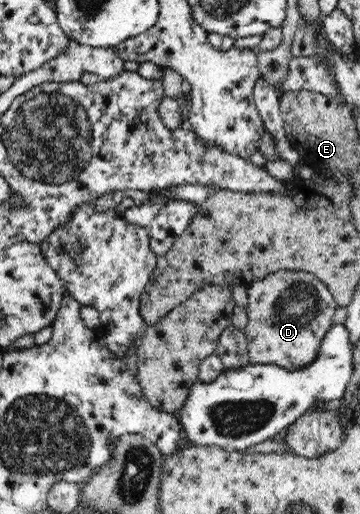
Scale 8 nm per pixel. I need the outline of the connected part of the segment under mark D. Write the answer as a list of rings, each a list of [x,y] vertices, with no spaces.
[[[278,270],[246,285],[247,324],[242,329],[247,339],[248,361],[252,365],[278,365],[294,371],[308,367],[316,359],[320,344],[334,325],[338,305],[327,285],[314,274],[305,271]]]

